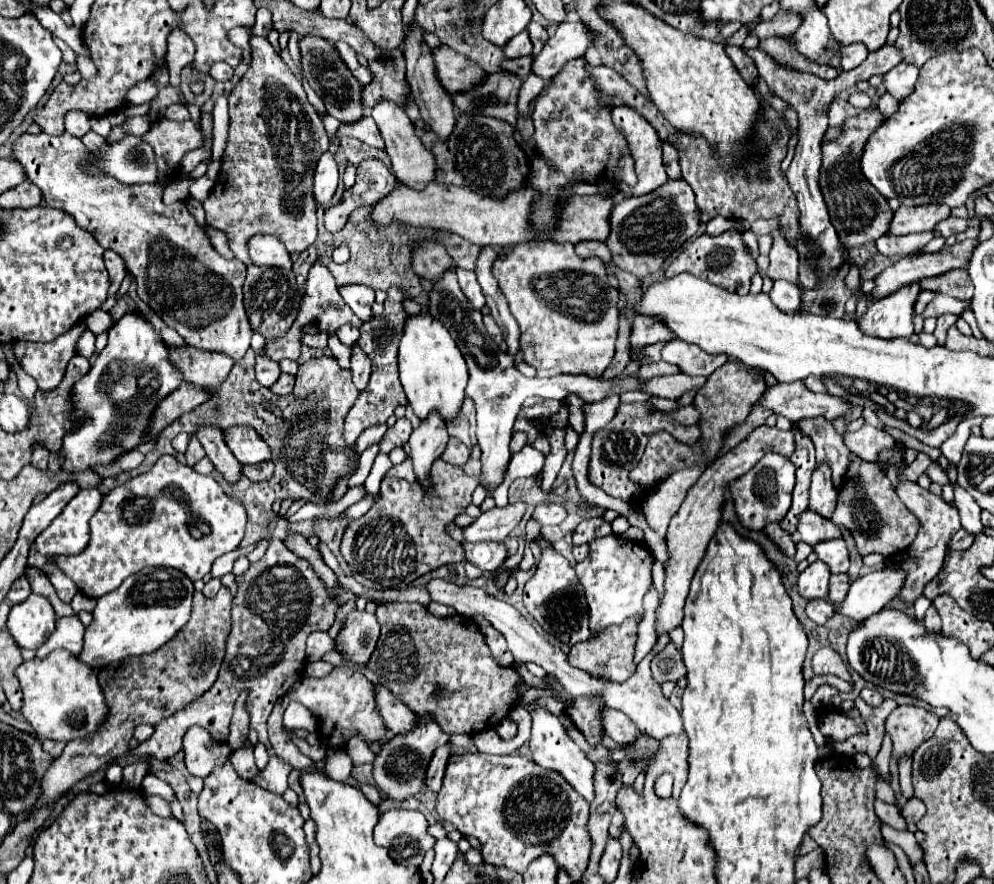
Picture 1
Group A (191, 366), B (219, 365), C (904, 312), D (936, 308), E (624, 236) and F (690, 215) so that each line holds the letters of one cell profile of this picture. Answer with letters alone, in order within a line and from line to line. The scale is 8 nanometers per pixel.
A B
C
D
E F

